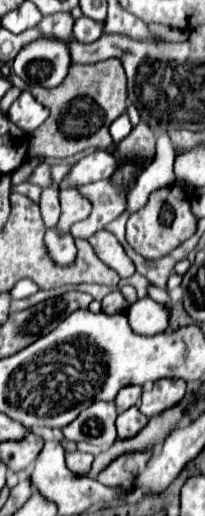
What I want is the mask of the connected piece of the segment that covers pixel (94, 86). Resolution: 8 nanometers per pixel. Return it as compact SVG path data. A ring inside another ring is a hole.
M109 58L105 62L99 64L73 64L71 72L67 76L67 80L63 80L61 86L57 88L31 88L31 94L35 96L35 100L39 100L43 106L49 108L49 118L29 136L29 150L27 150L27 158L47 158L47 156L55 156L55 158L67 158L73 156L85 148L109 148L113 144L113 138L109 134L109 126L111 122L121 116L127 108L125 100L127 100L127 86L123 82L123 66L119 58Z

